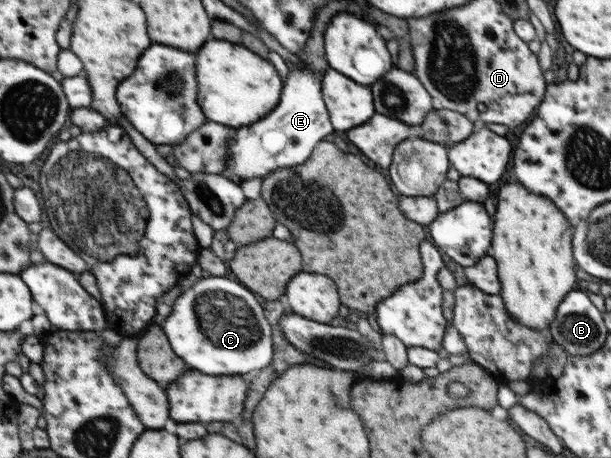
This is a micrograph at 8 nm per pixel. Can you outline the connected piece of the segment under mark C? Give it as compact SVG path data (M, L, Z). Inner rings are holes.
M209 276L200 278L176 298L172 311L161 325L174 353L184 360L189 370L201 371L208 375L232 375L248 373L252 369L264 369L273 358L271 325L264 319L262 306L249 289L240 282L226 277Z

